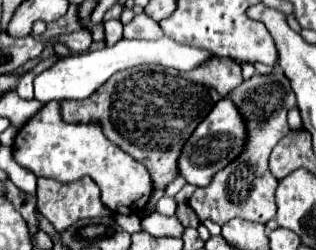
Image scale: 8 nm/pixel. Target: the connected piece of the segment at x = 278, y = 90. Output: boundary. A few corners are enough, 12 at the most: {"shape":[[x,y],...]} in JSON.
{"shape":[[276,68],[236,86],[244,150],[188,200],[200,222],[276,214],[272,148],[296,106]]}

